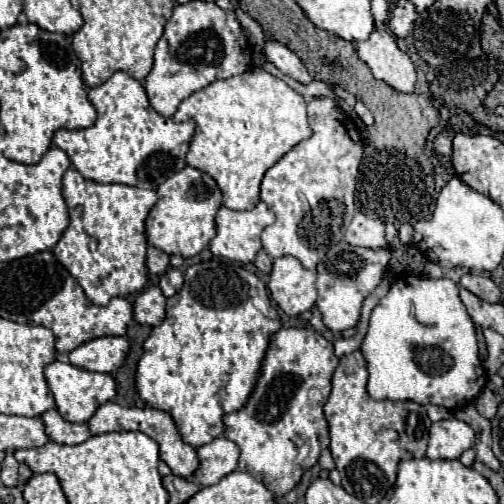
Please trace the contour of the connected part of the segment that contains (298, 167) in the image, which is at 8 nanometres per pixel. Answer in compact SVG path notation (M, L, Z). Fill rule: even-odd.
M311 98L307 102L307 116L313 136L289 150L262 179L261 201L271 204L277 220L263 230L261 242L271 258L289 254L313 270L325 252L343 240L343 216L347 204L355 202L363 140L357 126L333 98Z

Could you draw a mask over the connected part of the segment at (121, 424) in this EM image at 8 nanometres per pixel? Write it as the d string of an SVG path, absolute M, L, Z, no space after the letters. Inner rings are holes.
M107 402L103 406L97 408L97 412L93 414L93 418L89 420L89 430L91 434L105 434L105 432L121 432L121 430L139 430L143 434L147 434L149 438L153 438L159 444L159 456L161 460L171 468L171 472L175 476L181 478L189 478L195 474L195 468L199 468L199 456L197 450L189 444L183 442L175 422L171 420L171 416L167 412L155 410L151 406L147 408L123 408L117 406L115 402Z

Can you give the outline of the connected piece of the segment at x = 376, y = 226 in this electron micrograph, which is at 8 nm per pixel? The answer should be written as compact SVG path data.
M357 212L345 230L345 240L353 246L387 246L385 240L385 224L377 218L369 218L363 212Z

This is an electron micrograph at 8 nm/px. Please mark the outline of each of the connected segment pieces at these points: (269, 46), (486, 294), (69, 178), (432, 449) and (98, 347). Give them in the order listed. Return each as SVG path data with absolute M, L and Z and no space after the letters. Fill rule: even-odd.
M265 38L263 52L271 64L275 64L283 74L291 76L293 80L299 80L299 82L311 82L313 80L309 76L309 72L305 70L303 62L299 60L299 56L295 52L291 52L287 46L283 46L271 38Z
M463 274L459 282L461 282L463 288L467 288L469 292L473 292L475 296L479 296L485 302L491 302L491 304L499 304L501 302L499 286L491 278L487 278L487 276L481 276L481 274Z
M75 168L63 176L63 196L69 208L71 224L55 244L55 258L77 278L87 298L105 306L115 296L133 296L147 282L147 238L145 220L157 204L155 190L99 184L83 178Z
M449 418L435 422L429 430L429 446L427 446L427 458L439 460L439 458L459 458L463 450L471 448L475 444L475 432L469 424Z
M101 336L93 338L73 352L69 352L69 362L77 368L89 372L115 372L127 358L129 342L121 336Z

